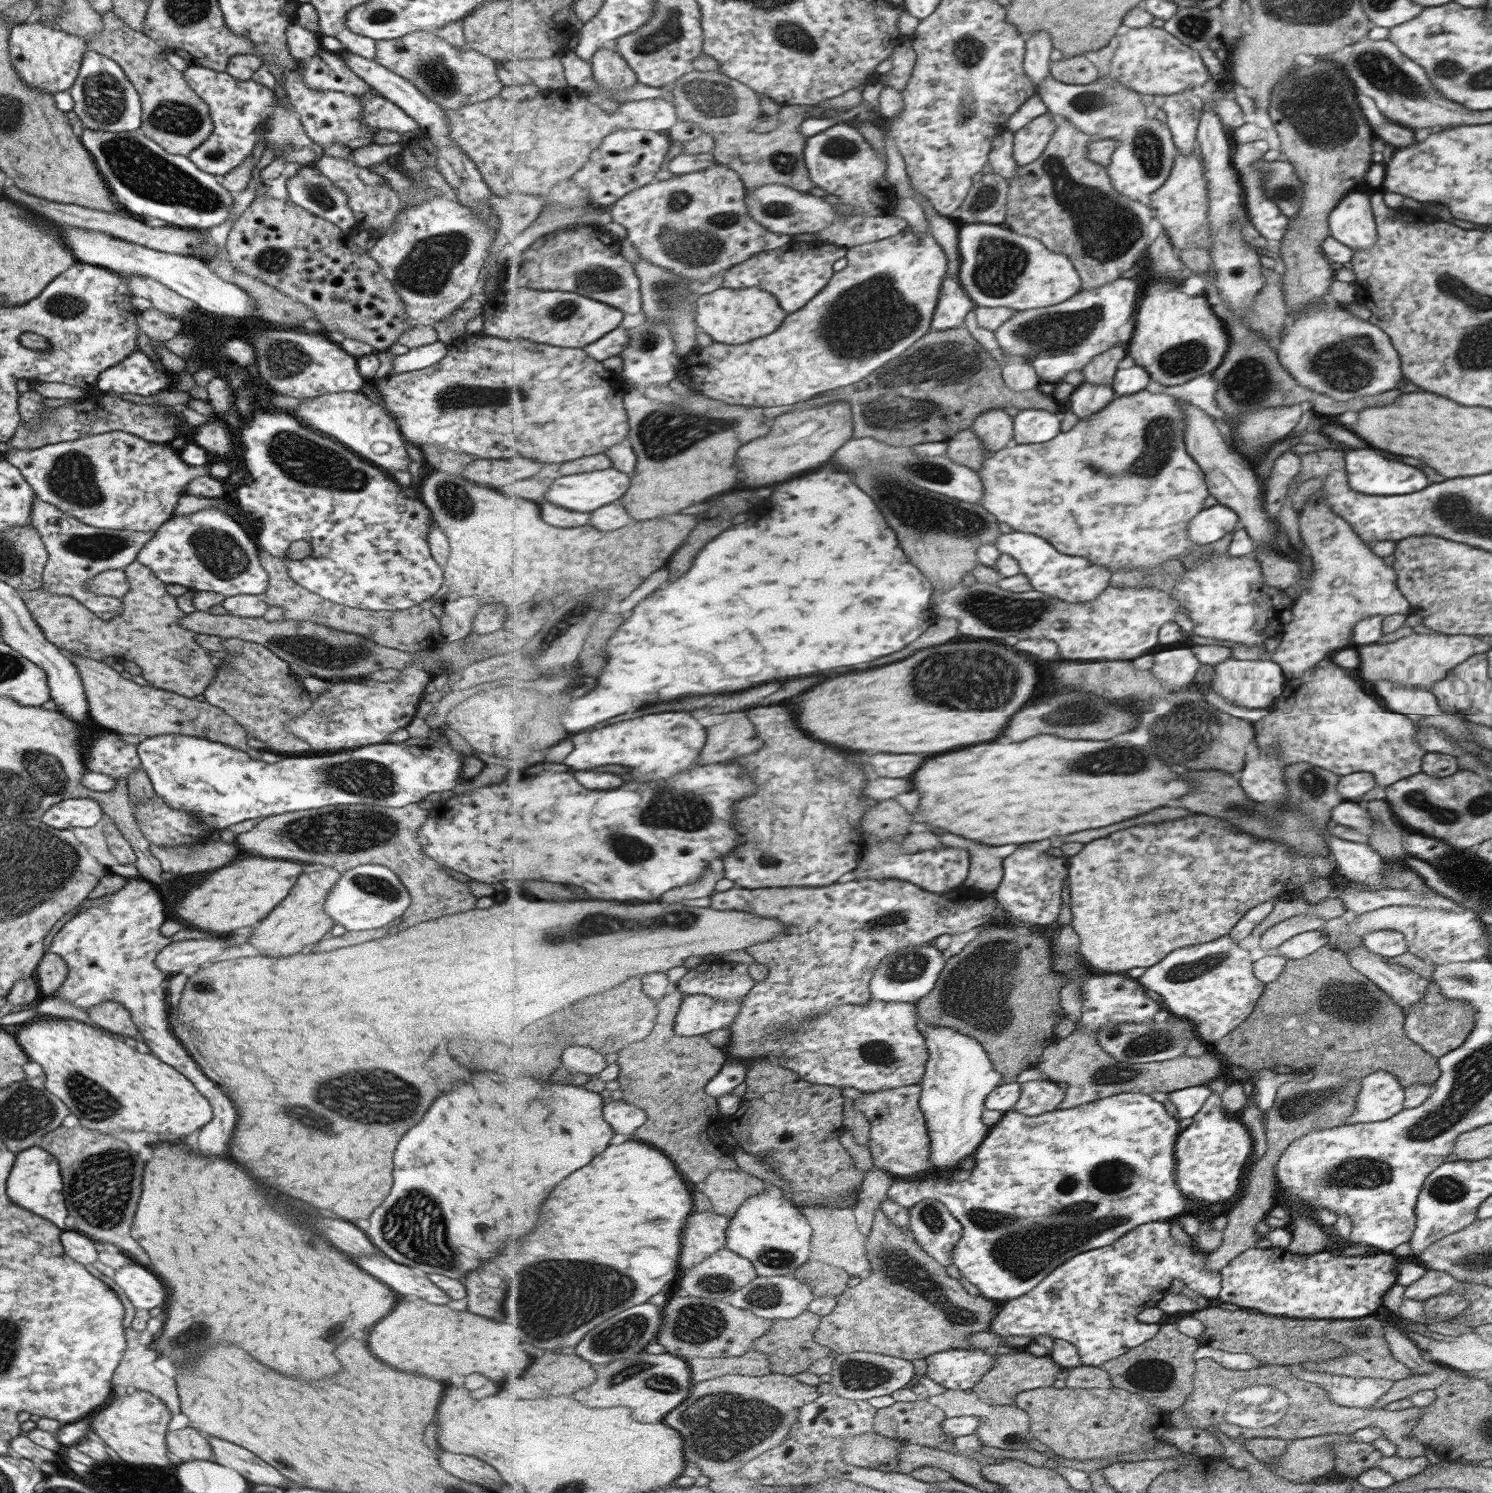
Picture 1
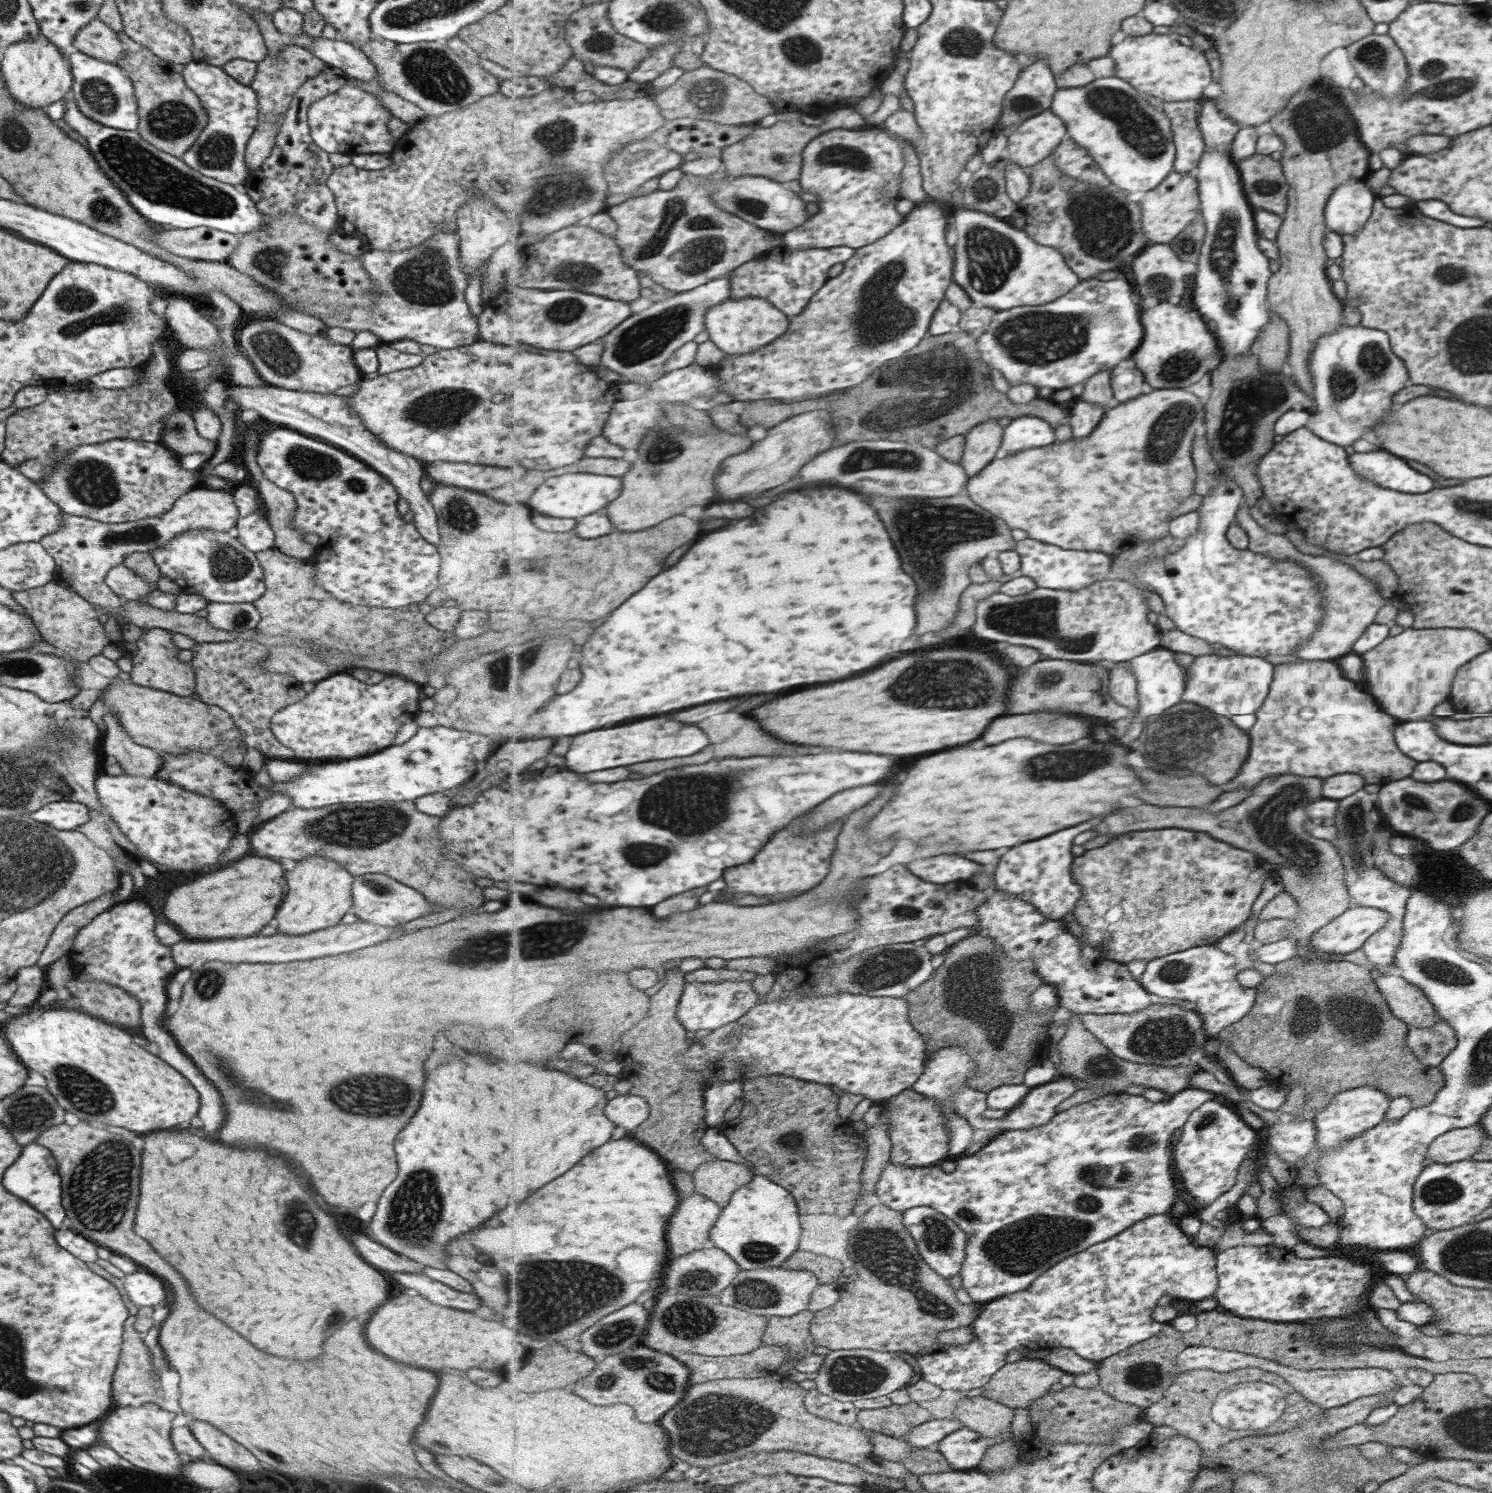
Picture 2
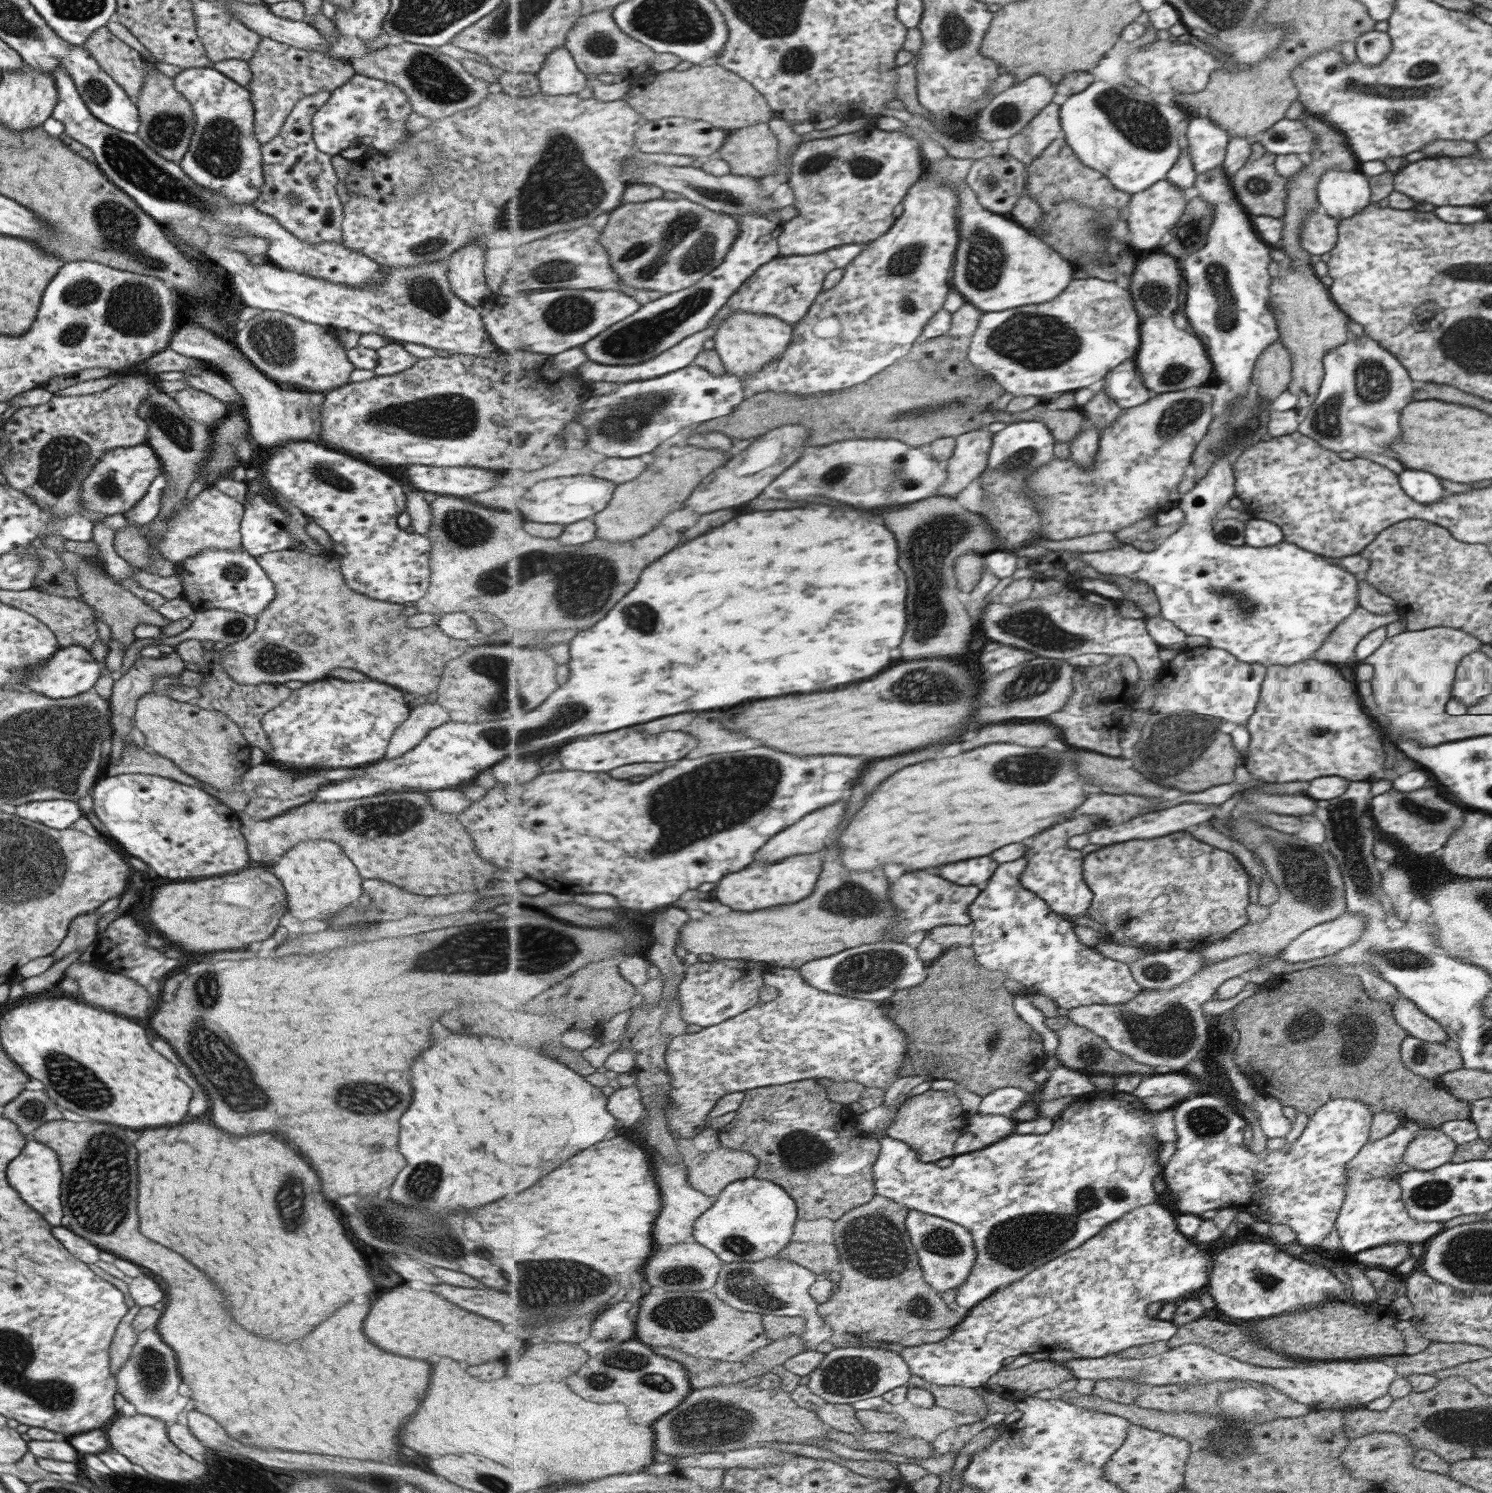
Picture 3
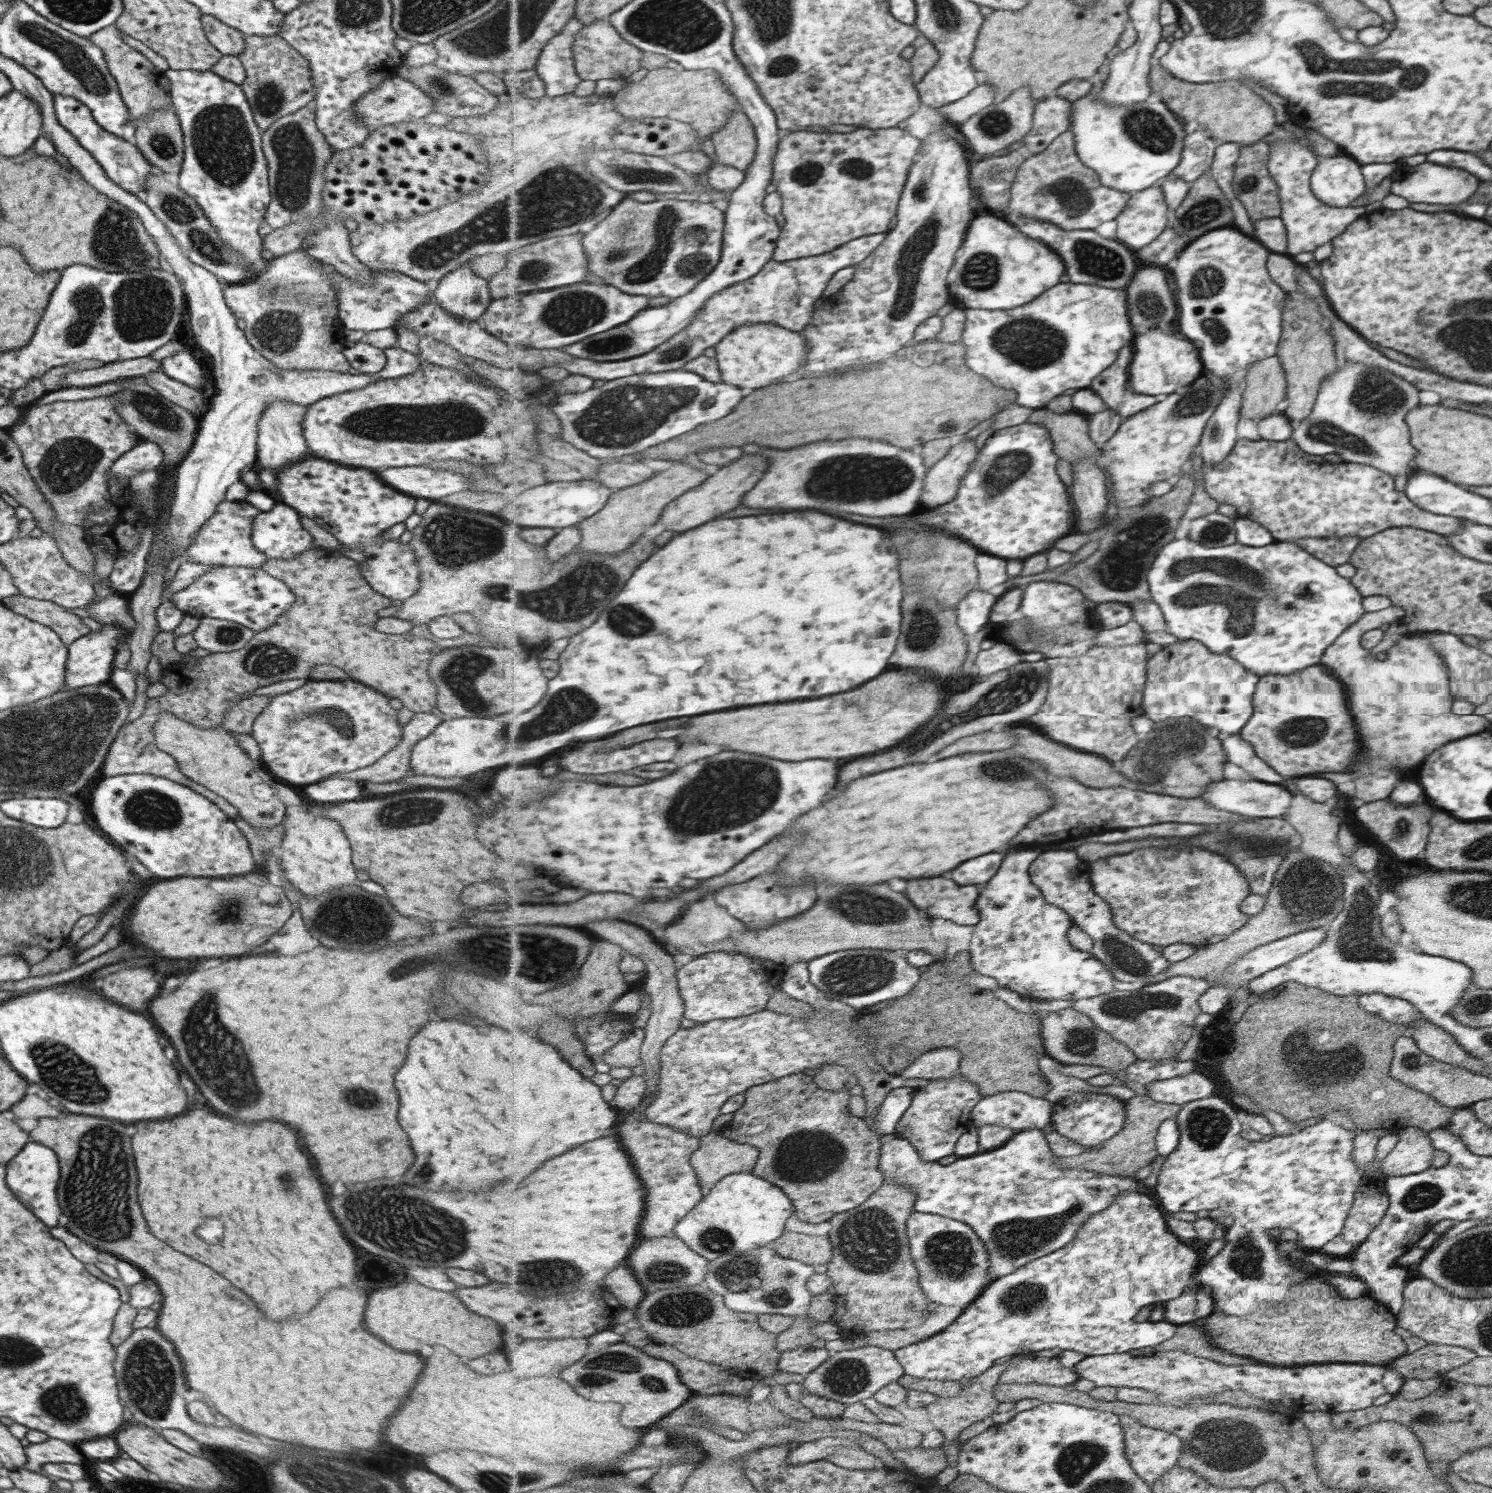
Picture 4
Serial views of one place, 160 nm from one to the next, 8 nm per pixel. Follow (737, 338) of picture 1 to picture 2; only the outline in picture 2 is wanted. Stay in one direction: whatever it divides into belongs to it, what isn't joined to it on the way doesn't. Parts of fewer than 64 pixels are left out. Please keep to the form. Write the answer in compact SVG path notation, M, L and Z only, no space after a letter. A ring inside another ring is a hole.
M731 296L729 300L708 310L705 324L709 338L727 355L744 355L783 337L788 332L790 321L791 318L769 299L757 297L734 299Z

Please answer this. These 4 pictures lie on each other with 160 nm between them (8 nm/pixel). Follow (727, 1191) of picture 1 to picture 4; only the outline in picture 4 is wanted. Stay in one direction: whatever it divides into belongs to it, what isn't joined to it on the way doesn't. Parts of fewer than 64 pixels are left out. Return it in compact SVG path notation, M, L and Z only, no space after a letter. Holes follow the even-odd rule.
M716 1132L703 1136L691 1160L700 1186L707 1191L730 1174L753 1172L760 1159L760 1149L749 1143L733 1142Z

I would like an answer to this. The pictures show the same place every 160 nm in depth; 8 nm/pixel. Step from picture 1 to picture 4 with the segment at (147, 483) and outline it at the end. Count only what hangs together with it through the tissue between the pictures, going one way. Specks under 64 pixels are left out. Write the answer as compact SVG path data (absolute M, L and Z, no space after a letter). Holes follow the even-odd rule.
M139 439L128 452L121 454L112 462L107 480L115 476L129 480L136 472L158 469L162 455L159 445Z

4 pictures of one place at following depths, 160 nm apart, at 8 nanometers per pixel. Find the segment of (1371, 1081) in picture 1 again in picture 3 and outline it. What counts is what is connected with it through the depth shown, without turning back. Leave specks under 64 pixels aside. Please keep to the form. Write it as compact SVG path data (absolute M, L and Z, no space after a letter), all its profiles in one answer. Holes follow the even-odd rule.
M1209 1094L1195 1095L1176 1105L1175 1151L1163 1170L1167 1190L1173 1195L1175 1208L1181 1215L1200 1215L1205 1210L1221 1208L1231 1198L1230 1208L1246 1210L1261 1222L1286 1224L1295 1231L1300 1245L1319 1245L1323 1238L1335 1229L1340 1206L1344 1202L1345 1169L1357 1152L1368 1142L1371 1134L1373 1110L1353 1098L1334 1098L1325 1102L1315 1114L1308 1115L1308 1121L1301 1135L1291 1145L1275 1151L1249 1152L1241 1142L1229 1140L1229 1112L1233 1112L1223 1100Z

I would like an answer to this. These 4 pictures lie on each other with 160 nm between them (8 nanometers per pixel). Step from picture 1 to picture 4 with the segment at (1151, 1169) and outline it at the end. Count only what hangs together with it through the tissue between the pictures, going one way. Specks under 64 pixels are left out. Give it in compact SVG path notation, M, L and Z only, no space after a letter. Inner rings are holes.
M1077 1093L1056 1103L1051 1124L1059 1135L1091 1149L1112 1140L1123 1130L1128 1117L1126 1105L1126 1101L1107 1094ZM1041 1129L1018 1132L1014 1138L1002 1147L992 1151L983 1151L970 1157L958 1157L948 1165L927 1162L920 1157L920 1152L909 1140L898 1134L884 1135L880 1152L880 1171L886 1184L904 1184L916 1192L917 1212L938 1214L947 1218L968 1223L980 1235L988 1247L990 1256L989 1282L995 1282L1003 1276L1013 1274L1051 1252L1073 1242L1077 1236L1075 1230L1092 1217L1091 1214L1107 1210L1122 1192L1141 1190L1141 1182L1134 1176L1100 1174L1093 1170L1063 1169L1055 1164L1057 1155L1049 1148Z

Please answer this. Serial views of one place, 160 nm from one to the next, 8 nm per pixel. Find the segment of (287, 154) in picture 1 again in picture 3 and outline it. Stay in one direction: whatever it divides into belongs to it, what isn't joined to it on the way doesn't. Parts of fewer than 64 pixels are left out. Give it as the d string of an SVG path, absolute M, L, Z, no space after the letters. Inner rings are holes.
M212 66L181 69L172 79L175 90L191 105L195 119L187 152L177 162L181 172L194 184L225 197L234 205L251 205L259 196L263 175L261 175L260 144L255 140L253 130L254 108L247 88L217 72Z

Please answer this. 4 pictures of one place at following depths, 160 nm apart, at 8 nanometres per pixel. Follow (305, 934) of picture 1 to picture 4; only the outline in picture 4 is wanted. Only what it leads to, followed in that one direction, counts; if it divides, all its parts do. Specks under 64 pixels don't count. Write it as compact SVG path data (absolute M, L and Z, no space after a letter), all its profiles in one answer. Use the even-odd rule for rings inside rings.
M307 806L284 807L284 833L278 848L278 860L285 881L301 894L311 898L329 890L358 883L351 863L351 851L341 827L324 816L313 815Z

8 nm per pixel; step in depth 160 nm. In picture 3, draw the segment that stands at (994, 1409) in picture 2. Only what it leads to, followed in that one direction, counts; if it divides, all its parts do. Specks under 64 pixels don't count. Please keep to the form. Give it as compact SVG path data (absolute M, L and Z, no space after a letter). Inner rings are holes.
M912 1376L905 1386L926 1388L930 1390L939 1407L950 1409L955 1413L965 1413L965 1411L975 1410L982 1405L981 1396L974 1388L965 1386L941 1386L923 1380L921 1376Z

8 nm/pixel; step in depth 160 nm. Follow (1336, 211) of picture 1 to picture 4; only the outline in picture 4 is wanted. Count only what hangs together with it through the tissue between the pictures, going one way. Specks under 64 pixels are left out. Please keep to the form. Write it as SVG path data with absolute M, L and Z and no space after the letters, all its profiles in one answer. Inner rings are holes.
M1344 153L1323 159L1316 163L1316 168L1312 170L1311 189L1317 200L1331 208L1352 206L1366 189L1362 166Z

